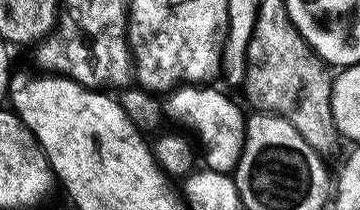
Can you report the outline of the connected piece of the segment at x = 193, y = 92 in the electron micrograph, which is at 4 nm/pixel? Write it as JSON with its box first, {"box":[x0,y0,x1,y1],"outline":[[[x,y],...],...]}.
{"box":[164,85,247,174],"outline":[[[183,85],[173,91],[167,92],[164,97],[164,113],[167,118],[170,117],[174,121],[179,121],[182,125],[187,125],[188,128],[191,129],[192,132],[195,133],[196,136],[198,136],[198,141],[200,144],[202,144],[202,155],[200,151],[200,157],[202,160],[202,157],[206,162],[204,162],[205,168],[211,169],[213,173],[229,173],[233,174],[234,169],[238,165],[238,160],[240,159],[240,155],[244,151],[244,139],[246,138],[246,118],[247,114],[245,112],[242,113],[242,109],[240,106],[237,105],[236,102],[233,101],[232,98],[229,97],[226,93],[221,93],[218,89],[210,89],[214,87],[203,87],[202,85]]]}

